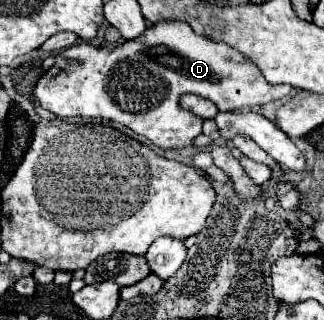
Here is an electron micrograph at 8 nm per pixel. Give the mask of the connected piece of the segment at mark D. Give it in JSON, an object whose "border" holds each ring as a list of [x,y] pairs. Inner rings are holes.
{"border":[[[159,21],[159,23],[147,27],[137,39],[125,41],[123,45],[117,45],[117,47],[93,47],[91,43],[77,43],[77,45],[65,49],[65,51],[63,51],[61,55],[57,55],[55,59],[57,59],[57,61],[55,61],[55,65],[51,67],[51,71],[47,71],[47,73],[39,79],[39,83],[35,85],[35,91],[33,91],[35,101],[37,101],[43,109],[51,111],[51,113],[57,115],[59,119],[65,119],[65,117],[97,119],[97,117],[99,117],[99,119],[107,119],[107,121],[117,121],[117,123],[121,123],[121,125],[133,129],[135,133],[147,137],[153,145],[161,147],[161,149],[185,149],[185,147],[191,147],[191,145],[193,145],[193,139],[195,139],[197,135],[201,135],[201,119],[199,119],[197,115],[193,115],[193,113],[189,113],[189,111],[183,111],[183,109],[179,107],[181,95],[193,93],[193,95],[205,97],[205,99],[213,101],[213,103],[217,105],[219,111],[239,111],[239,109],[249,109],[249,107],[257,107],[257,105],[267,105],[267,103],[273,101],[273,97],[275,97],[275,99],[281,99],[283,95],[289,93],[289,85],[277,85],[277,87],[273,87],[271,83],[267,83],[265,77],[263,77],[263,73],[257,69],[257,65],[253,65],[243,53],[235,51],[233,47],[229,47],[229,45],[225,45],[225,43],[215,43],[215,41],[211,41],[211,39],[205,39],[205,37],[197,35],[185,21]]]}

